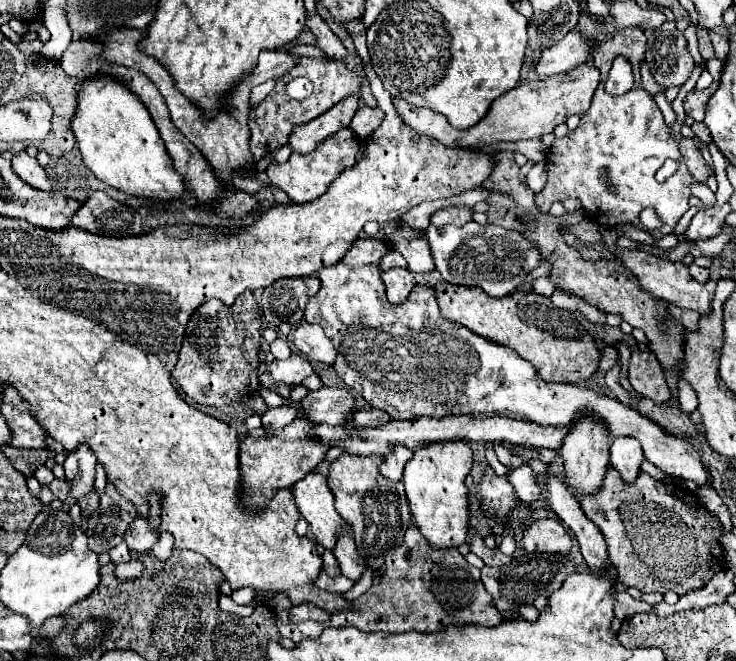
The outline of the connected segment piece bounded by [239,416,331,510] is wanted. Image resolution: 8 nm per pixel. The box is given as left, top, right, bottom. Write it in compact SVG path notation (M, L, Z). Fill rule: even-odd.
M297 416L291 424L283 428L257 428L255 432L249 432L239 446L239 462L241 462L241 486L243 486L243 504L247 508L259 510L265 508L269 498L279 488L289 488L297 480L301 480L305 474L309 474L319 462L325 460L327 450L331 444L323 444L311 430L315 424L311 424L305 416Z

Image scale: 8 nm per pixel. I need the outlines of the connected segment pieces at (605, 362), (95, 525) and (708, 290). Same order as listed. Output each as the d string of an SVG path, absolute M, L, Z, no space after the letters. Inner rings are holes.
M603 346L603 350L601 350L601 358L599 358L599 370L601 370L601 372L607 372L615 362L619 362L619 356L617 356L615 348L611 348L611 346Z
M107 482L97 510L87 520L89 548L97 554L109 552L113 546L123 542L123 532L135 518L137 508L125 496L119 496L115 484Z
M615 246L615 260L619 260L627 270L631 270L639 284L649 292L653 294L657 300L665 300L665 302L673 302L681 308L693 308L697 310L699 314L709 314L711 312L711 300L713 300L713 294L715 294L715 282L707 282L707 284L699 284L691 274L689 274L689 268L683 264L683 262L667 262L667 260L661 260L653 254L647 254L647 252L641 252L641 250L625 250L625 248L619 248Z

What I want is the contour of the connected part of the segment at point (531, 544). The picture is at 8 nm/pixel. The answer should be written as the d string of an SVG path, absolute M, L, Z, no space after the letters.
M531 518L523 532L527 552L571 552L571 536L567 528L551 518Z

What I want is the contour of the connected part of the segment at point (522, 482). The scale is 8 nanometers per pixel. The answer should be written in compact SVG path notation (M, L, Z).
M521 466L510 472L510 482L516 490L517 496L525 504L533 504L541 498L541 486L535 480L535 472L529 466Z

